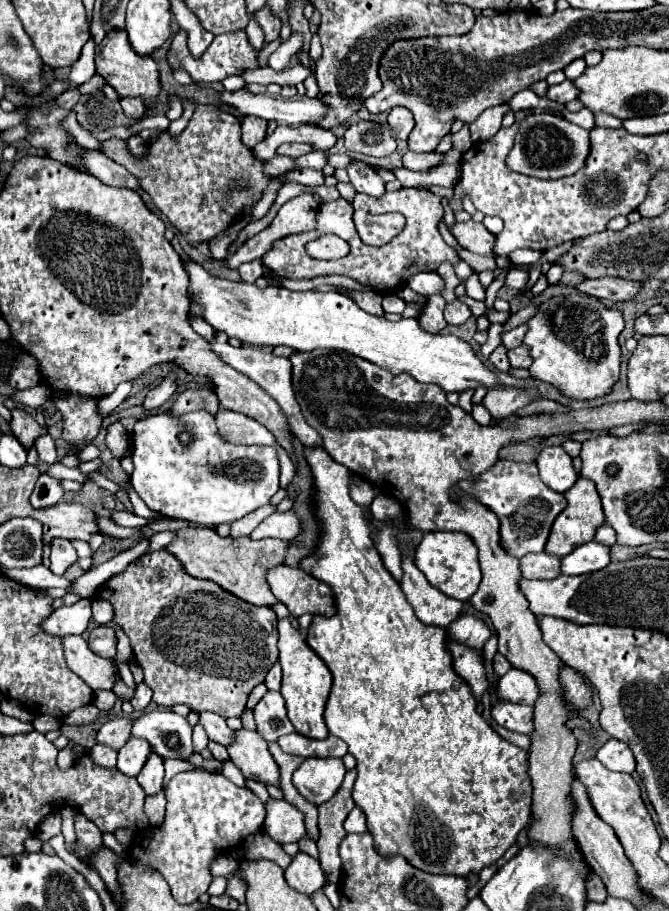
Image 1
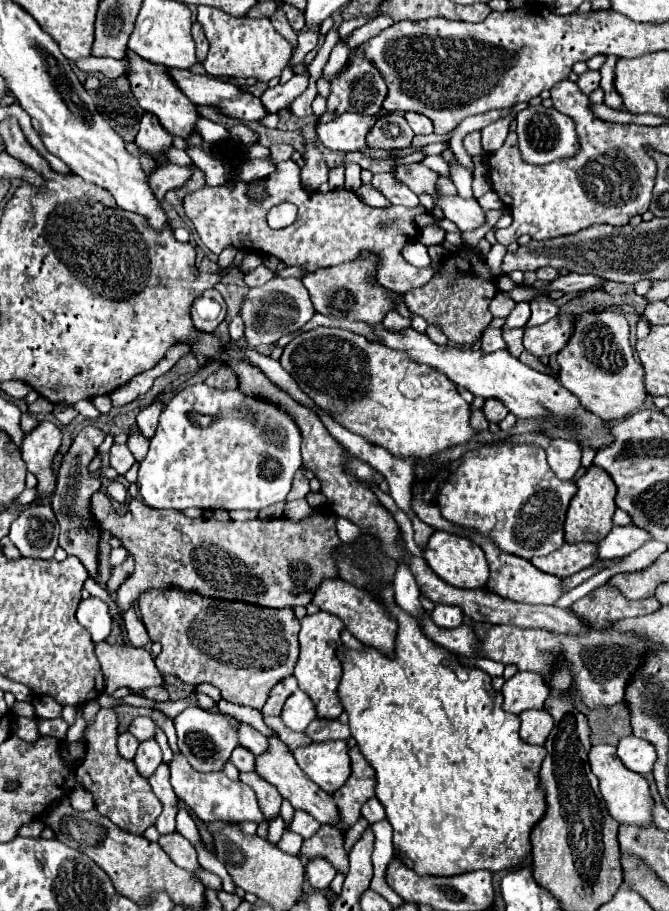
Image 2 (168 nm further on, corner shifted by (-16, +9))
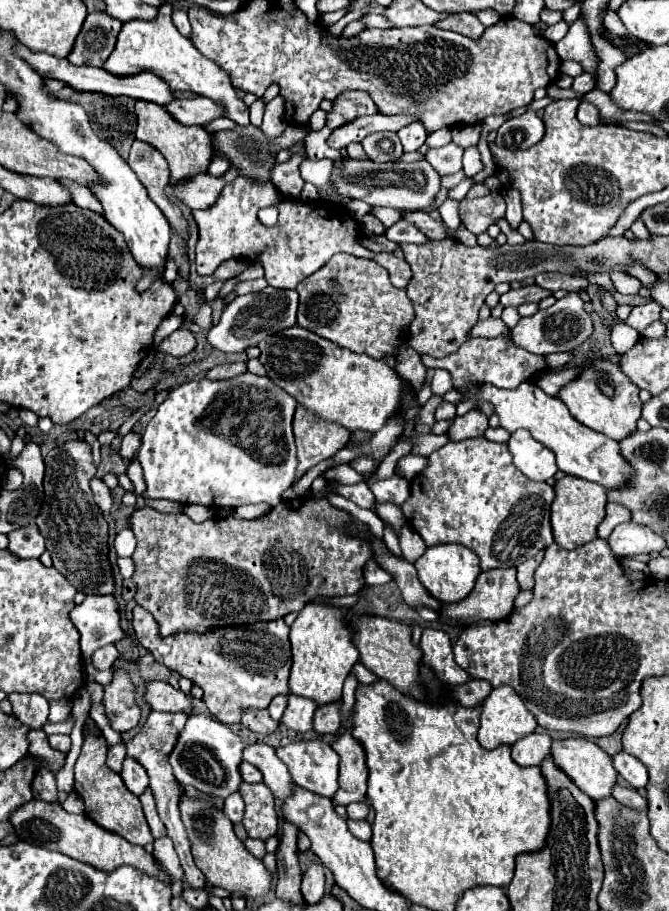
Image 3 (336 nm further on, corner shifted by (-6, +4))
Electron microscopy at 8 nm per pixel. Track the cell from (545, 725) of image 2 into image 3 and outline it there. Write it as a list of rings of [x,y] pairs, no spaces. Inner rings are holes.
[[[530,733],[522,739],[518,739],[514,745],[512,745],[512,759],[522,765],[522,767],[528,767],[528,765],[540,765],[542,759],[550,753],[550,745],[552,745],[552,739],[550,735],[546,733]]]

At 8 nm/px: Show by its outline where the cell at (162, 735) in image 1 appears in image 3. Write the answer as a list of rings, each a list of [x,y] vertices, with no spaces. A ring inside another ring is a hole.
[[[190,715],[178,741],[168,757],[174,777],[180,785],[194,785],[204,793],[214,793],[218,797],[228,797],[230,793],[238,791],[242,783],[238,765],[242,761],[244,743],[236,733],[232,733],[224,723],[216,721],[212,715]]]

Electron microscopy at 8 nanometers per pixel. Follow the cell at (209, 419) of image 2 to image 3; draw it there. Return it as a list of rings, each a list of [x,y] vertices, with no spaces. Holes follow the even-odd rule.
[[[244,373],[230,381],[210,381],[198,377],[182,383],[160,403],[156,415],[146,425],[138,461],[144,469],[144,499],[168,499],[180,505],[204,507],[240,507],[266,503],[276,507],[282,503],[282,493],[294,483],[296,447],[292,435],[292,417],[296,401],[268,377]]]

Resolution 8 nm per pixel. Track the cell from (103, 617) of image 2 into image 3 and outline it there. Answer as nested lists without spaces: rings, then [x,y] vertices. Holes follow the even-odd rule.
[[[88,595],[84,603],[70,611],[70,619],[80,633],[84,659],[90,659],[96,649],[124,637],[114,595]]]

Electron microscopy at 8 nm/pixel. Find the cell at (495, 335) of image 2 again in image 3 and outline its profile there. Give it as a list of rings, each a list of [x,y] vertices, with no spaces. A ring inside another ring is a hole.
[[[472,337],[456,353],[450,353],[450,357],[444,357],[444,361],[434,361],[434,357],[430,355],[422,355],[421,359],[426,367],[448,369],[452,373],[454,387],[464,387],[468,381],[476,381],[476,383],[492,383],[504,389],[514,389],[520,385],[522,379],[532,379],[536,371],[546,367],[544,357],[532,355],[526,349],[516,347],[508,337],[496,337],[496,339]]]

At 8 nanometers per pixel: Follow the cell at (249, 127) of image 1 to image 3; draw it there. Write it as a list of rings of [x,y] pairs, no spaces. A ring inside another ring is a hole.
[[[200,95],[176,97],[176,101],[166,105],[166,111],[170,111],[182,125],[208,125],[212,119],[226,115],[224,105]]]

